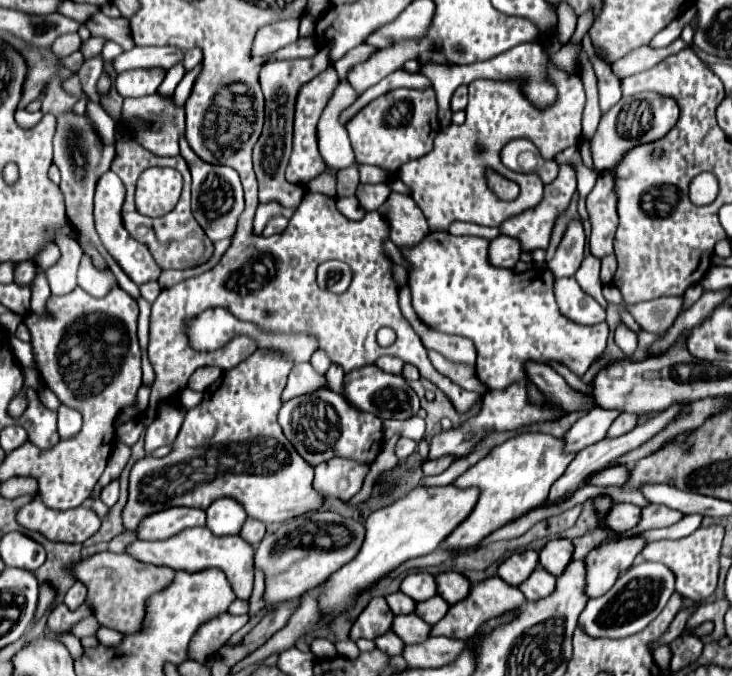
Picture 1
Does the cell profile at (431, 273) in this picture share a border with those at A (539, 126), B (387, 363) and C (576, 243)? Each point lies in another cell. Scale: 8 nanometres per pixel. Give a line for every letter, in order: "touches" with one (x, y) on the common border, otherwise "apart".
A: touches (437, 230)
B: apart
C: touches (550, 271)

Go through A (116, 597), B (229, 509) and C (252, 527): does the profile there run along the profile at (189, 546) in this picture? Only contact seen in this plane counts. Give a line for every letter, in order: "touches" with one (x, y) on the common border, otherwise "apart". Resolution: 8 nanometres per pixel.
A: touches (149, 562)
B: touches (219, 535)
C: touches (245, 540)

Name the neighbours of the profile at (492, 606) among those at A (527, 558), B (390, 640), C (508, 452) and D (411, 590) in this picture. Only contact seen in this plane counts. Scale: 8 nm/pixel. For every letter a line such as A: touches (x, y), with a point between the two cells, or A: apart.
A: touches (505, 580)
B: apart
C: apart
D: apart

